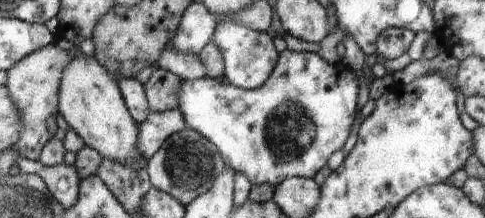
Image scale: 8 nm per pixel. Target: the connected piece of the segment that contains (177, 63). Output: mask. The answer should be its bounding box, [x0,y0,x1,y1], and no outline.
[158,47,206,81]

